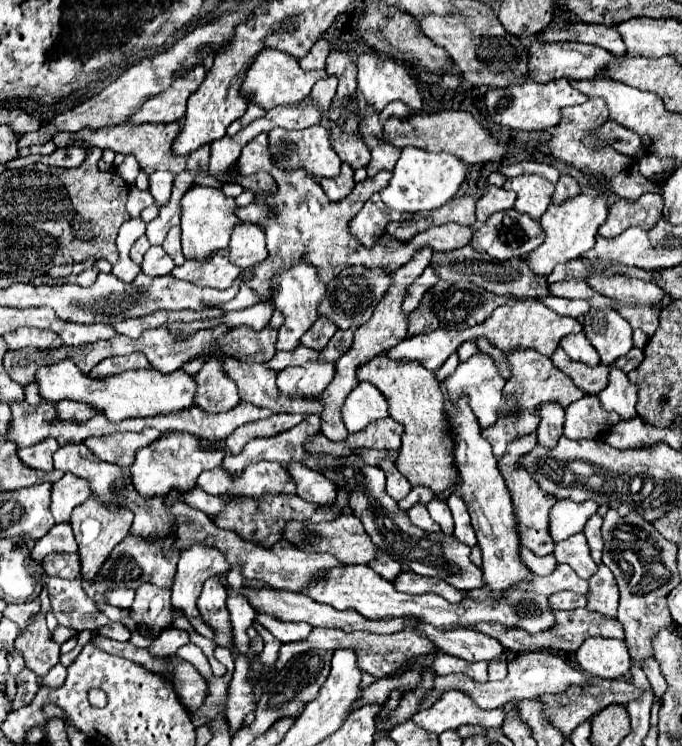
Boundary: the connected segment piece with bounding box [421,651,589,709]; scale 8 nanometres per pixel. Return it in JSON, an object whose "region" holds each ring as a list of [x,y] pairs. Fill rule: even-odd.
{"region":[[[531,651],[525,655],[515,657],[509,663],[509,673],[503,681],[487,681],[487,683],[477,683],[465,675],[445,675],[445,677],[437,677],[435,679],[435,689],[429,695],[429,699],[421,705],[421,709],[427,709],[435,699],[439,699],[445,691],[449,689],[459,689],[463,693],[467,693],[469,697],[473,697],[477,701],[477,705],[481,709],[497,709],[507,701],[513,699],[541,699],[543,695],[561,695],[565,693],[569,687],[573,685],[581,685],[585,687],[589,683],[589,675],[585,671],[573,669],[569,663],[565,663],[563,659],[559,659],[557,655],[551,653],[543,653],[543,651]]]}

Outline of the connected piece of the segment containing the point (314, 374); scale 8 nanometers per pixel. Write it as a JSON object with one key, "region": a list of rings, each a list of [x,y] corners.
{"region":[[[307,361],[305,365],[289,367],[277,375],[277,387],[283,395],[319,395],[333,381],[335,363]]]}

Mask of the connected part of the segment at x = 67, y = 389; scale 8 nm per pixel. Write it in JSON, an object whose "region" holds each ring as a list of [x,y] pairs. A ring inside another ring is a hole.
{"region":[[[63,359],[51,367],[41,367],[37,371],[37,383],[39,383],[39,393],[43,399],[51,403],[57,403],[61,399],[83,401],[99,409],[103,415],[107,415],[109,421],[179,413],[181,409],[193,407],[193,395],[197,393],[195,377],[189,377],[183,369],[169,375],[157,373],[157,369],[123,371],[119,375],[111,375],[99,381],[81,373],[71,359]]]}

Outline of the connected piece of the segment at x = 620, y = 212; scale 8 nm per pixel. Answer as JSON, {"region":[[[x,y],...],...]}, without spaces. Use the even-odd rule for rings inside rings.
{"region":[[[645,193],[637,201],[617,201],[609,209],[609,219],[601,225],[601,237],[617,237],[627,227],[641,225],[645,229],[655,227],[663,215],[663,201],[657,193]]]}

